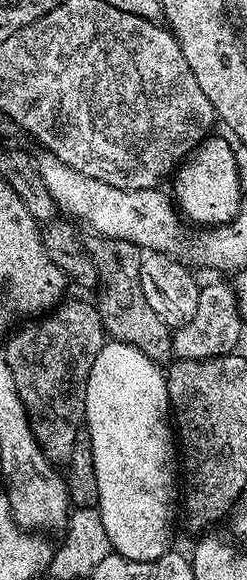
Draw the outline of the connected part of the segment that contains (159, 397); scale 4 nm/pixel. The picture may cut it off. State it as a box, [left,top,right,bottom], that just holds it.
[84,341,176,562]

